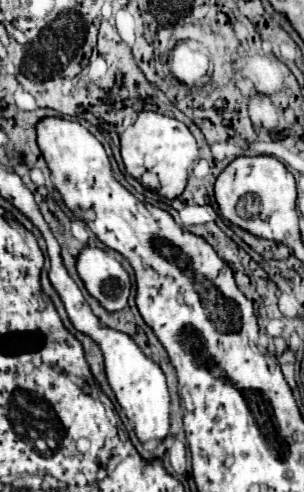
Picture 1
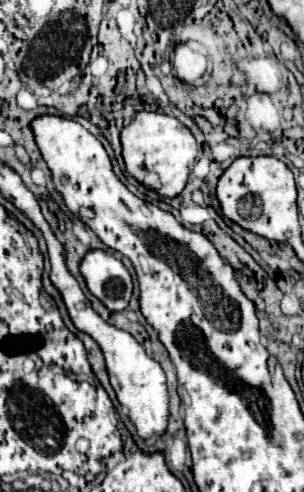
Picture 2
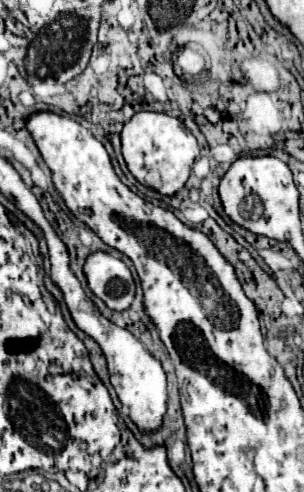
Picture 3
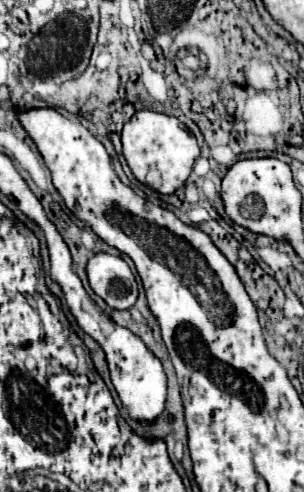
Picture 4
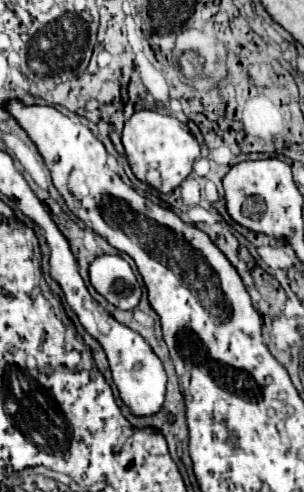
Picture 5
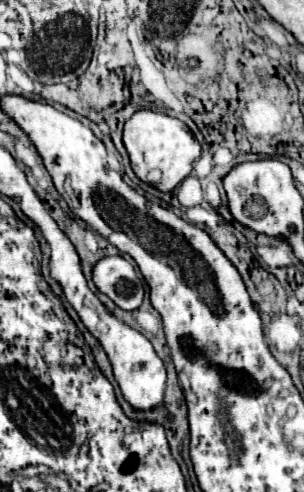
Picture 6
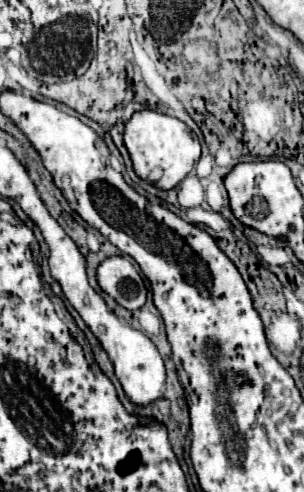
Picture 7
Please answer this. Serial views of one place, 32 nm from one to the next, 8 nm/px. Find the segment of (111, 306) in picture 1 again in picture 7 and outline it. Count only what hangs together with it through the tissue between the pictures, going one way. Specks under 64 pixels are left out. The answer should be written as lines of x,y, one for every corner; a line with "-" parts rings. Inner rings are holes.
110,256
96,268
100,288
112,296
122,308
138,310
146,302
146,286
134,264
124,256

